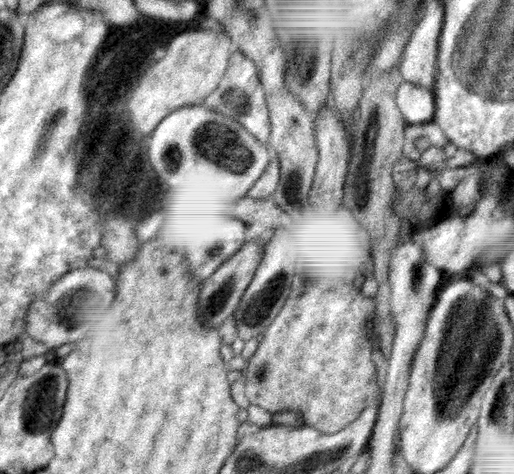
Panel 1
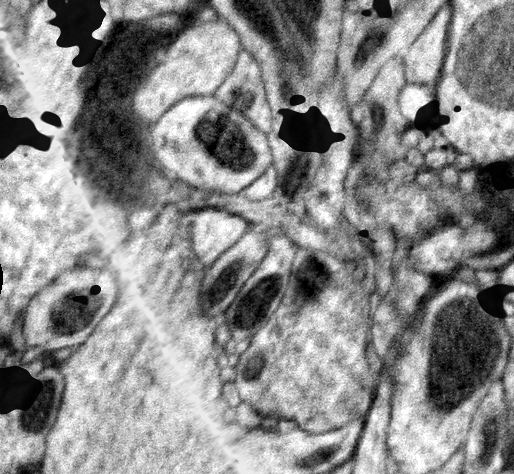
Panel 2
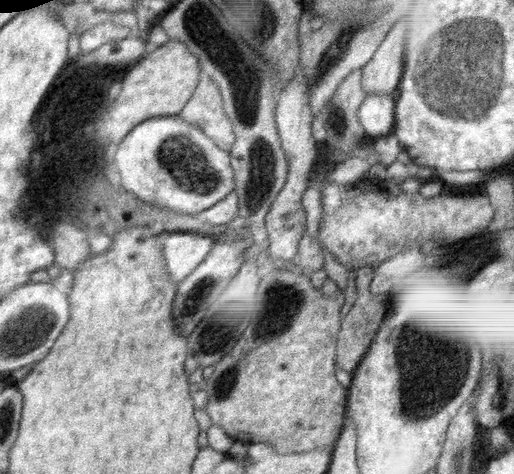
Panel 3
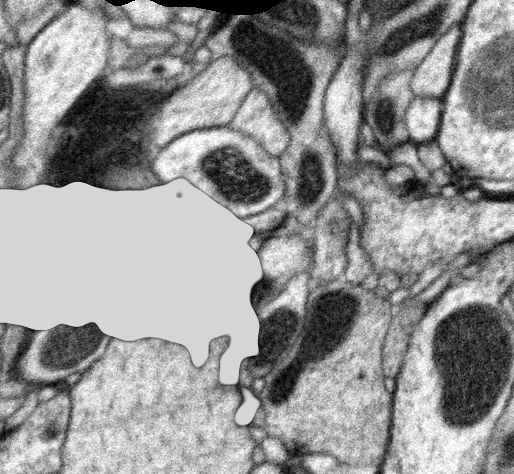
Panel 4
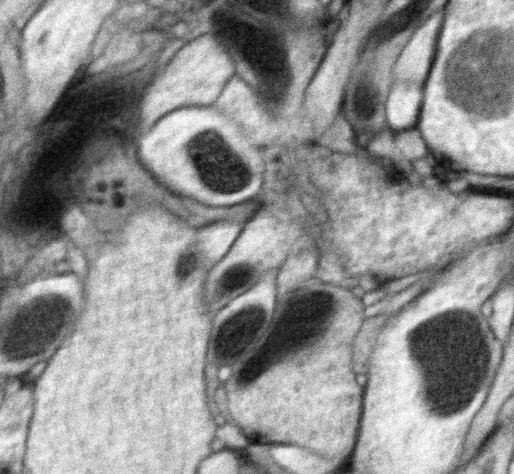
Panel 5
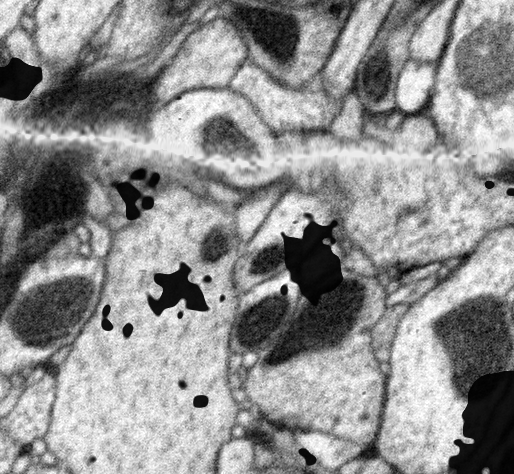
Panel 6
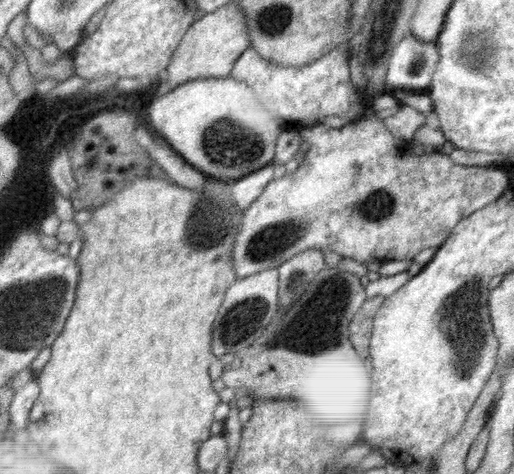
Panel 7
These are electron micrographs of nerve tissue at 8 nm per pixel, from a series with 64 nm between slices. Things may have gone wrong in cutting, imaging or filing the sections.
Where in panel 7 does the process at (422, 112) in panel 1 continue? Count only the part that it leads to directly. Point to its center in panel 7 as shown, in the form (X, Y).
(413, 64)

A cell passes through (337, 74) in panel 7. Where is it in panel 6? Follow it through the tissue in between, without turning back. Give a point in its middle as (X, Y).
(310, 109)

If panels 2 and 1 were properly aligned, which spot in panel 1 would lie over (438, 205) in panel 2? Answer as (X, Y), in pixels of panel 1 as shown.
(438, 199)

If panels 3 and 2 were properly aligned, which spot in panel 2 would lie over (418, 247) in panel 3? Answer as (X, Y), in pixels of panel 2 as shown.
(453, 232)

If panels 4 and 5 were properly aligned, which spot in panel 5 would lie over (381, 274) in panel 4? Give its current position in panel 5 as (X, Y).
(355, 272)

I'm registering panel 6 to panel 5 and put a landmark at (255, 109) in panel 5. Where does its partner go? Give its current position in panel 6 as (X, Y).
(266, 94)

